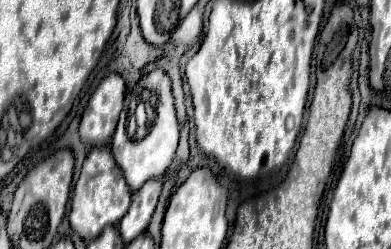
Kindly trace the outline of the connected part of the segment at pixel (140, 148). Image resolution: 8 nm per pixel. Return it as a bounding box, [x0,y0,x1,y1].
[112,70,180,190]

